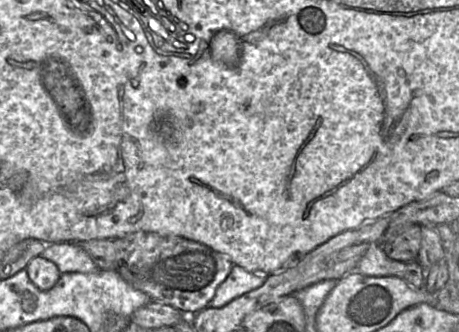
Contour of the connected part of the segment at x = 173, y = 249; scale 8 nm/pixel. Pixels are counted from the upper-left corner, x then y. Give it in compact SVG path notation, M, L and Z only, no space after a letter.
M139 231L110 239L115 239L115 245L122 250L117 273L152 300L170 305L185 316L194 316L208 307L217 288L233 268L226 255L179 236Z

